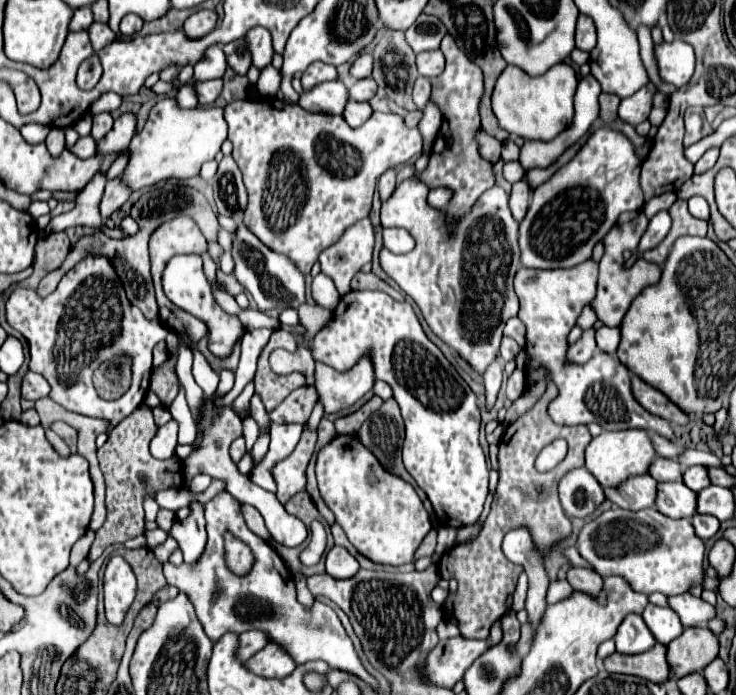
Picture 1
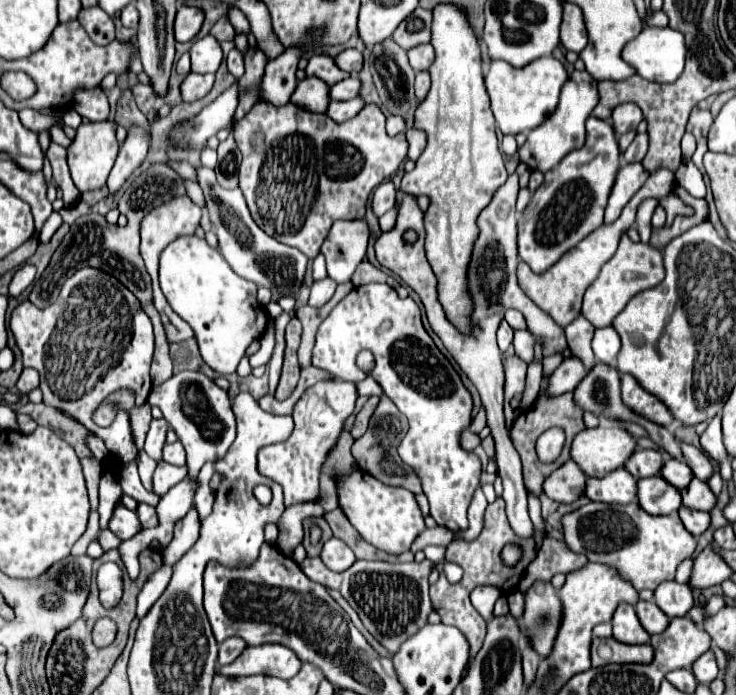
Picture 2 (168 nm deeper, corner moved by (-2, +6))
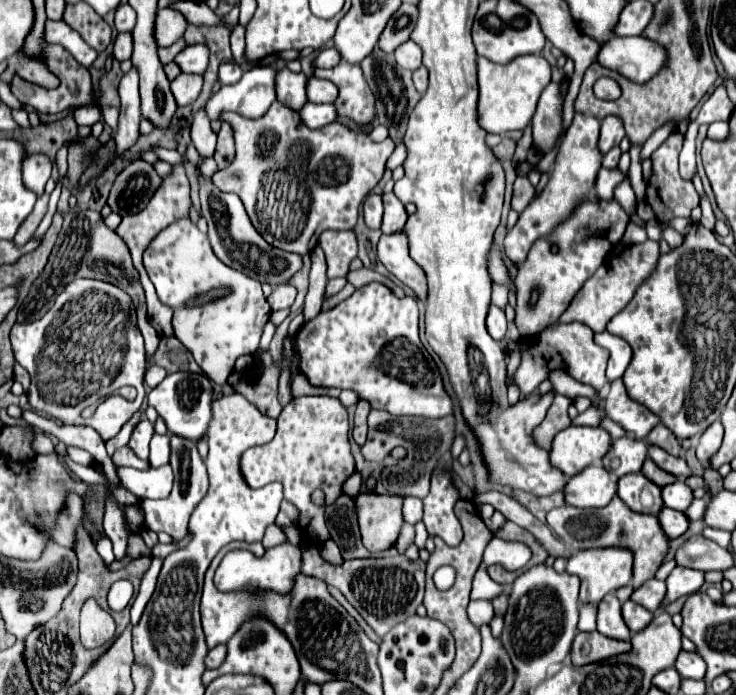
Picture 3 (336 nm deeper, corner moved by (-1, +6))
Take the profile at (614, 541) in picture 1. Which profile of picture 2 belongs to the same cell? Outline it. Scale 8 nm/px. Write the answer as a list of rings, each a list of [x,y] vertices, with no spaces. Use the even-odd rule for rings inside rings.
[[[587,503],[563,517],[563,531],[571,551],[583,553],[593,563],[613,567],[621,579],[633,583],[637,591],[657,589],[661,583],[675,579],[679,563],[693,557],[697,549],[697,539],[685,531],[677,513],[649,515],[639,503]]]

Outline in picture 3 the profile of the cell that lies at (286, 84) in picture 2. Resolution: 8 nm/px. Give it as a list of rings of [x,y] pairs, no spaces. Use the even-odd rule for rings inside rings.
[[[256,67],[246,71],[238,83],[222,85],[222,89],[206,103],[208,117],[218,119],[222,111],[236,111],[250,119],[262,117],[276,99],[274,77],[274,69]]]

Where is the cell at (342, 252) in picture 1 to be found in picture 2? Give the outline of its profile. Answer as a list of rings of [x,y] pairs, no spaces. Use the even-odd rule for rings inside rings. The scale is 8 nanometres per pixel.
[[[365,219],[333,223],[321,253],[327,259],[327,273],[337,283],[349,283],[357,265],[367,253],[369,225]]]

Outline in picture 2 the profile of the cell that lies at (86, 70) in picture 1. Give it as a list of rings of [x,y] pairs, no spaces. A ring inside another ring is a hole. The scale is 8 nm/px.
[[[91,7],[91,9],[81,9],[79,13],[79,23],[83,25],[83,29],[87,31],[87,35],[93,39],[93,43],[97,45],[107,45],[115,39],[115,23],[109,15],[105,15],[105,11],[101,11],[99,7]]]

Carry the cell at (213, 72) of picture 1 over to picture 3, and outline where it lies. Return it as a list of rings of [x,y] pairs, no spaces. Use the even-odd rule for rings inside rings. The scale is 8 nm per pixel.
[[[188,45],[174,57],[174,63],[182,73],[198,73],[202,75],[208,67],[208,47],[206,45]]]

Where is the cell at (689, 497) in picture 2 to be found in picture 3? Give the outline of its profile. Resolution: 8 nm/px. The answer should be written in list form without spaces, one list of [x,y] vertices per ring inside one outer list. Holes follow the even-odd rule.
[[[676,479],[676,483],[662,487],[662,499],[664,499],[664,507],[684,511],[692,503],[694,497],[692,497],[690,487],[682,479]]]

